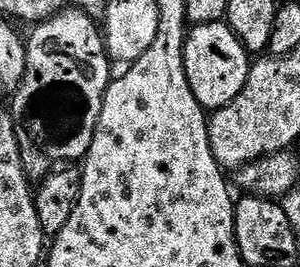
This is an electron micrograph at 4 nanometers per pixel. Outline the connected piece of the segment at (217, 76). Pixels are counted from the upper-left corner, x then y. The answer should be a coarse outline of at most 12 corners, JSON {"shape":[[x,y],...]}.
{"shape":[[226,21],[192,25],[183,63],[204,111],[245,88],[252,59]]}

